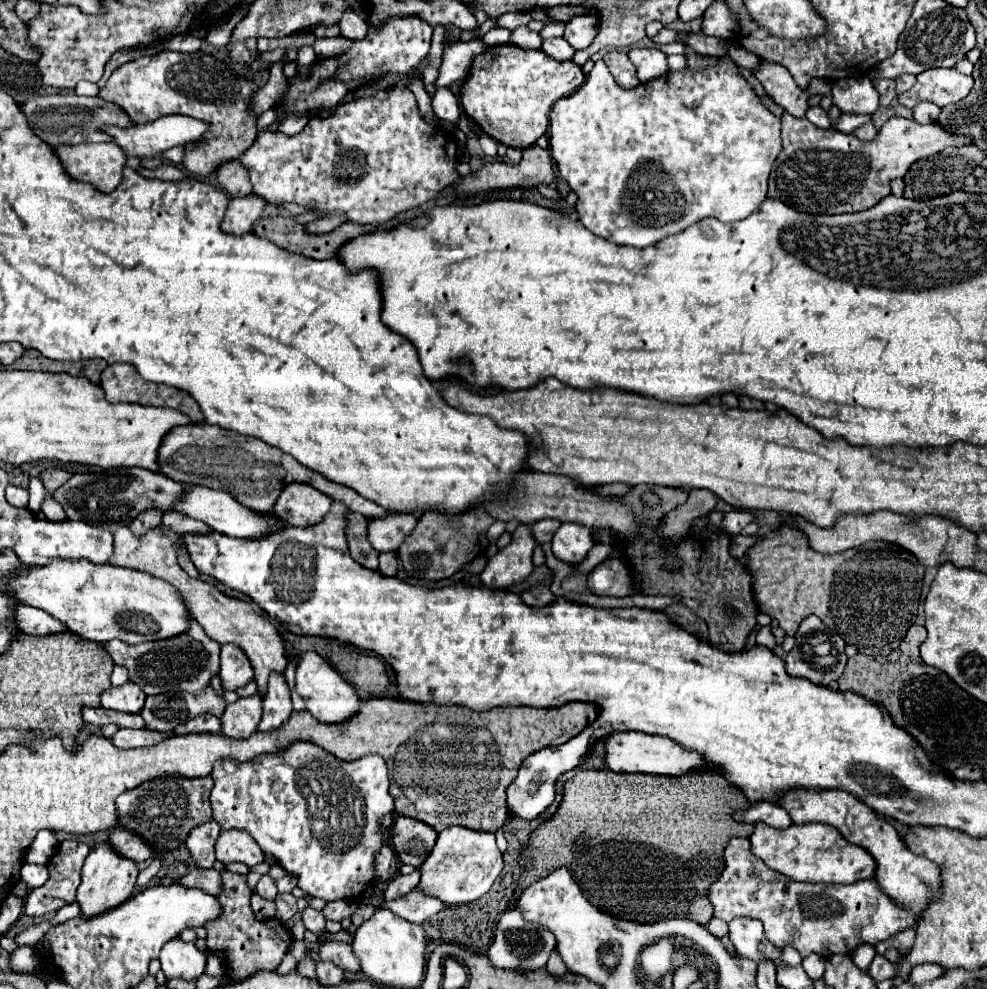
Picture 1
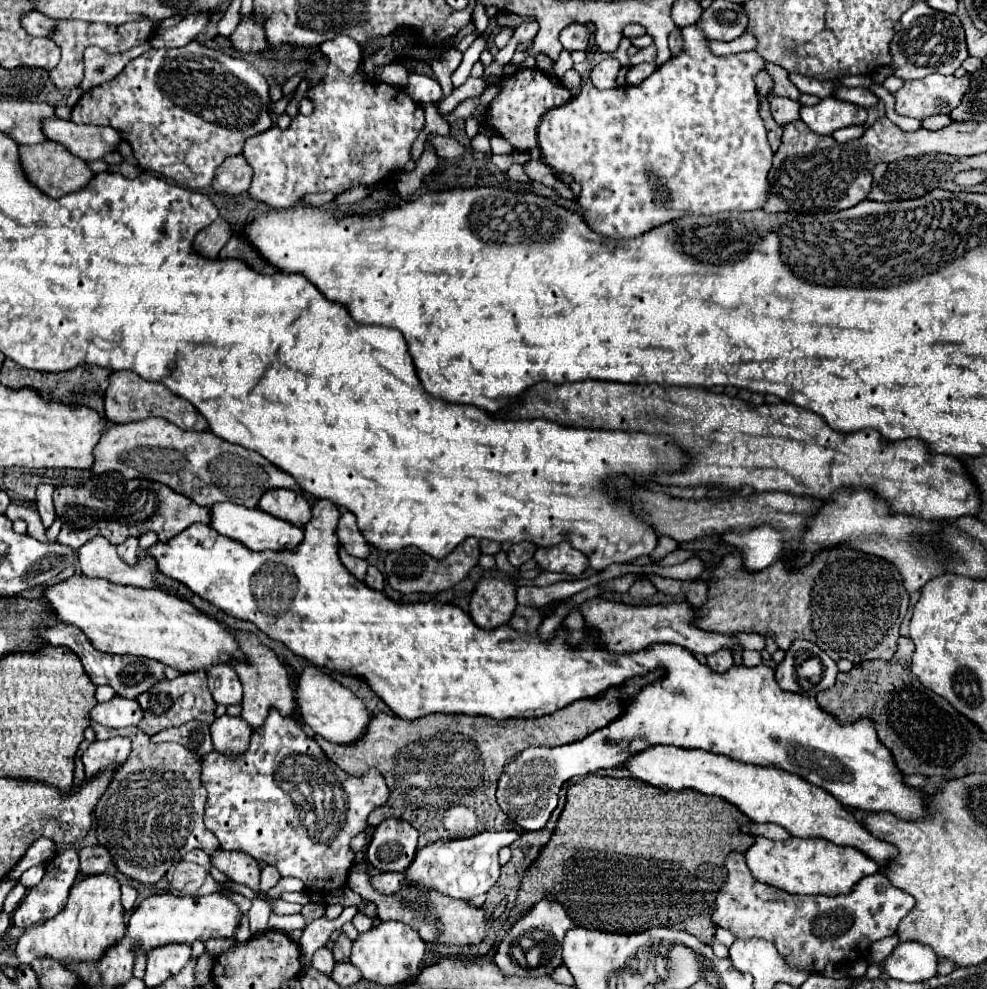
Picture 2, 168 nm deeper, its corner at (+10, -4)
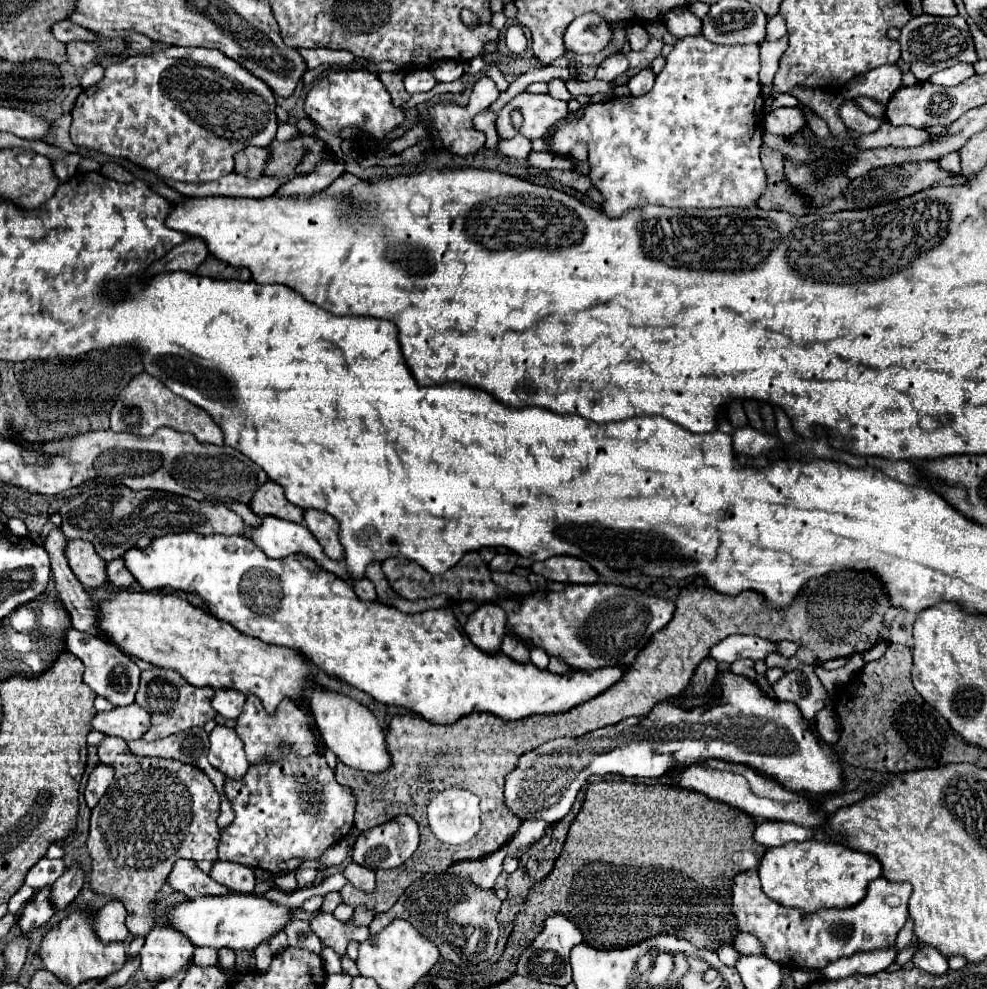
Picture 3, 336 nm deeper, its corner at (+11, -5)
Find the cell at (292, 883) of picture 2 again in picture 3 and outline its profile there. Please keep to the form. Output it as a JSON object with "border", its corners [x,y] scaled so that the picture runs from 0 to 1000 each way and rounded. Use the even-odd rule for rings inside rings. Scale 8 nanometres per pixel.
{"border":[[[301,879],[299,885],[301,885],[303,897],[311,897],[311,895],[317,893],[317,889],[319,889],[319,885],[321,885],[321,879]]]}

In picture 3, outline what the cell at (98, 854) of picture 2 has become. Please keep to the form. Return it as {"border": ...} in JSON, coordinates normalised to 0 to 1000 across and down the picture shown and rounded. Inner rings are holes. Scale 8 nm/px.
{"border":[[[70,877],[60,889],[58,893],[52,895],[52,913],[56,919],[64,921],[72,915],[72,911],[78,907],[78,903],[82,901],[84,895],[84,879],[82,877]]]}

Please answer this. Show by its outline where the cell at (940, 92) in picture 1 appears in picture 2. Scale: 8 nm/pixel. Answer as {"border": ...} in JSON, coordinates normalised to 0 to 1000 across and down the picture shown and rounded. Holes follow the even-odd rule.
{"border":[[[942,75],[934,81],[920,81],[906,95],[908,113],[922,119],[938,119],[944,115],[960,115],[973,105],[981,91],[981,77],[954,77]]]}

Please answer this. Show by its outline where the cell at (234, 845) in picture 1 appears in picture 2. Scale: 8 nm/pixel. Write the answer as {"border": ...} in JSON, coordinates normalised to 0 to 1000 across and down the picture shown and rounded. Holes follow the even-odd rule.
{"border":[[[221,857],[213,866],[215,876],[219,876],[223,882],[227,882],[233,890],[241,894],[253,896],[257,902],[263,902],[263,878],[253,863],[245,863],[243,859],[225,859]]]}

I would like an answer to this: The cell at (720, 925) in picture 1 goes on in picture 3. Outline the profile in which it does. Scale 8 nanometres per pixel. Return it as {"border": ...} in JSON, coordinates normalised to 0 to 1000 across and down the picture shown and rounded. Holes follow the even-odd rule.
{"border":[[[749,943],[747,951],[745,951],[745,960],[751,962],[753,966],[757,966],[757,964],[761,964],[761,966],[769,964],[771,966],[773,964],[771,951],[765,945],[761,945],[761,943]]]}

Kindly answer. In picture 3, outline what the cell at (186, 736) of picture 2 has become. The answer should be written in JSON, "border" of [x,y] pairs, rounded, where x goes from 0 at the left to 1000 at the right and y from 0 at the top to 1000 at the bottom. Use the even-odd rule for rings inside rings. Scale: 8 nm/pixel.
{"border":[[[191,737],[191,739],[183,739],[177,743],[171,743],[167,747],[159,747],[155,751],[149,751],[145,747],[141,749],[129,749],[129,755],[135,763],[141,765],[163,765],[163,767],[177,767],[189,774],[196,774],[204,780],[208,780],[208,784],[214,788],[214,792],[218,792],[222,806],[224,806],[224,824],[228,824],[228,828],[222,828],[222,836],[228,838],[232,830],[236,830],[236,820],[232,814],[232,808],[228,808],[228,784],[224,784],[222,780],[218,780],[212,769],[210,769],[210,761],[212,761],[212,743],[204,737]]]}

